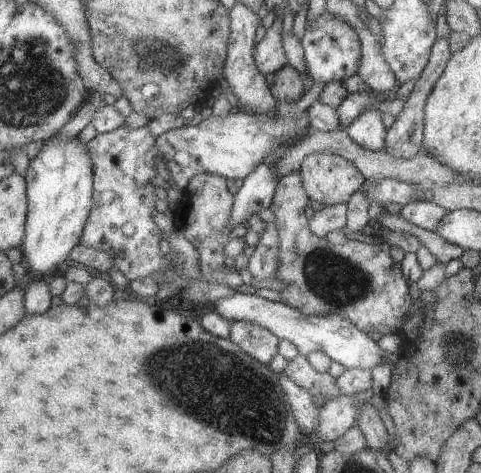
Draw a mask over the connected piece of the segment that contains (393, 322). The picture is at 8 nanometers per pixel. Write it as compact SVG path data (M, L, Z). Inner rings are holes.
M289 171L278 178L276 189L269 206L274 214L275 228L278 234L279 267L277 278L288 285L280 292L286 305L297 309L304 315L340 314L361 332L379 332L379 334L399 334L401 321L411 306L411 297L407 281L403 278L400 263L395 263L389 255L389 244L362 243L347 241L345 244L333 245L325 238L315 236L303 216L308 196L303 188L300 172Z

